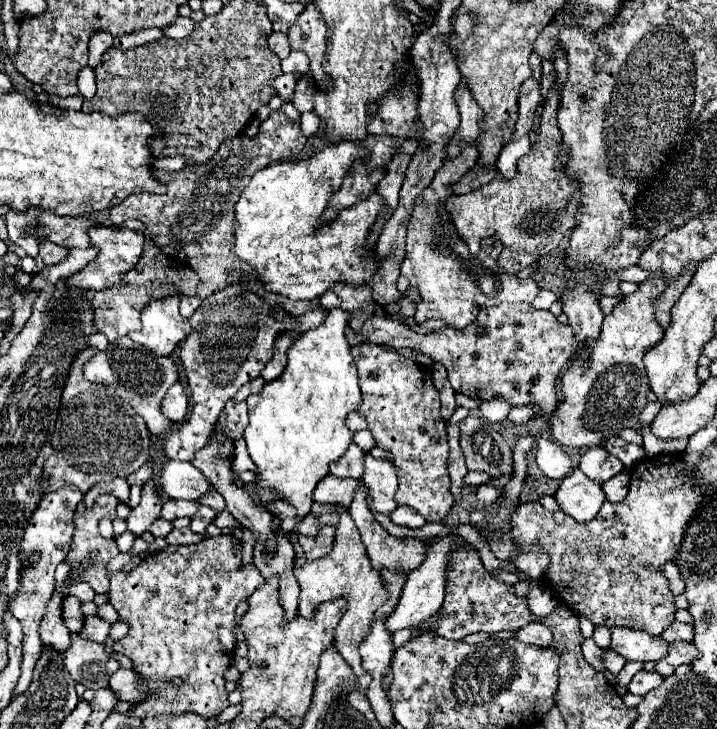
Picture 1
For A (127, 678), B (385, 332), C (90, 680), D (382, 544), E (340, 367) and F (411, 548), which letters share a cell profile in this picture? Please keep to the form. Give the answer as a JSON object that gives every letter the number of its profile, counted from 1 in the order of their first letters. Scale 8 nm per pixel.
{"A":1,"B":2,"C":3,"D":4,"E":5,"F":4}

